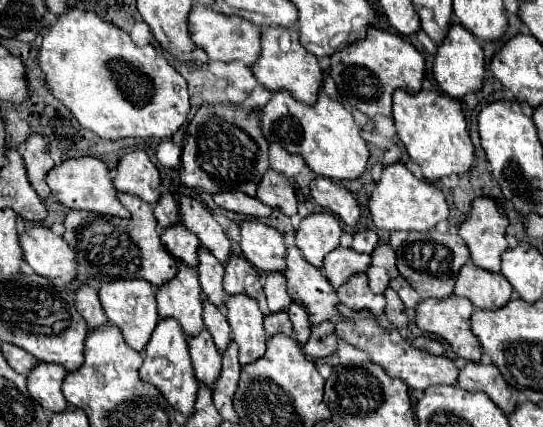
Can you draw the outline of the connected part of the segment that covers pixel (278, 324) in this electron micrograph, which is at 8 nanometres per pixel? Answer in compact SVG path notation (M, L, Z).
M277 311L277 313L269 313L265 317L265 331L267 335L275 335L275 333L285 333L285 335L293 335L291 329L291 321L289 315L285 311Z

